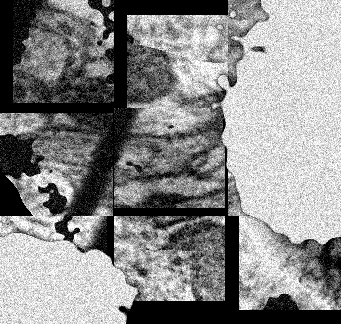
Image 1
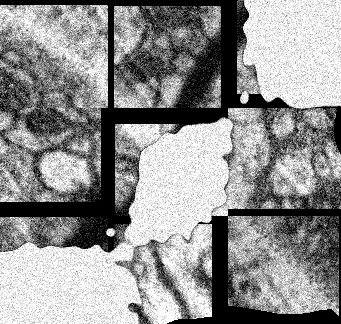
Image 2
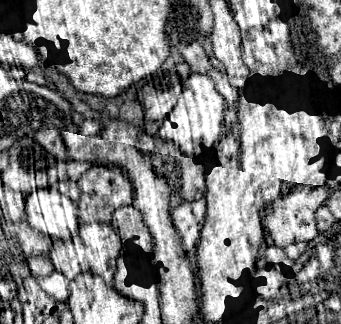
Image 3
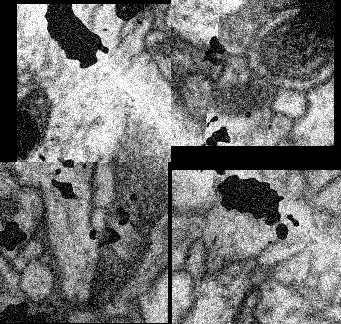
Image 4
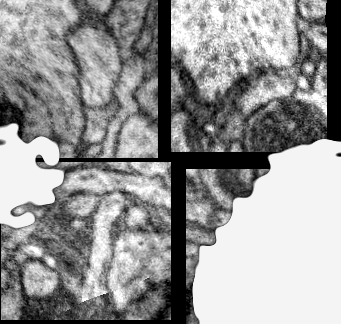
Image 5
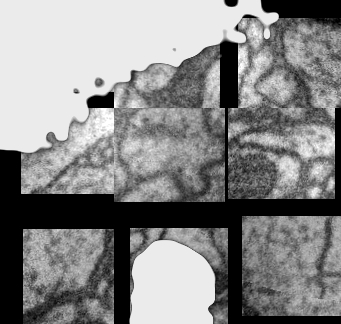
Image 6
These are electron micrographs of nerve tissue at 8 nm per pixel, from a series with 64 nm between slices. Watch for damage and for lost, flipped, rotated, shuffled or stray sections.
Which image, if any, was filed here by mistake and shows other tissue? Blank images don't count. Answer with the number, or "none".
1

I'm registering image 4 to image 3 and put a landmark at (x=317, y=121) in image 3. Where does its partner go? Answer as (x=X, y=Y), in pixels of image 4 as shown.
(x=46, y=126)

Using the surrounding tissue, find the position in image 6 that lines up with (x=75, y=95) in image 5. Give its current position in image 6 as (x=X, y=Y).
(x=321, y=264)

